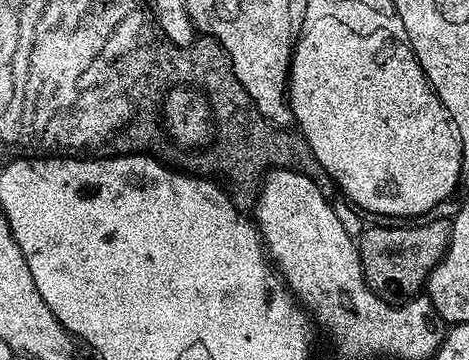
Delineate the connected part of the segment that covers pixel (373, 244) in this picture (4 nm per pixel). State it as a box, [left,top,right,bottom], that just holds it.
[357,219,450,301]

